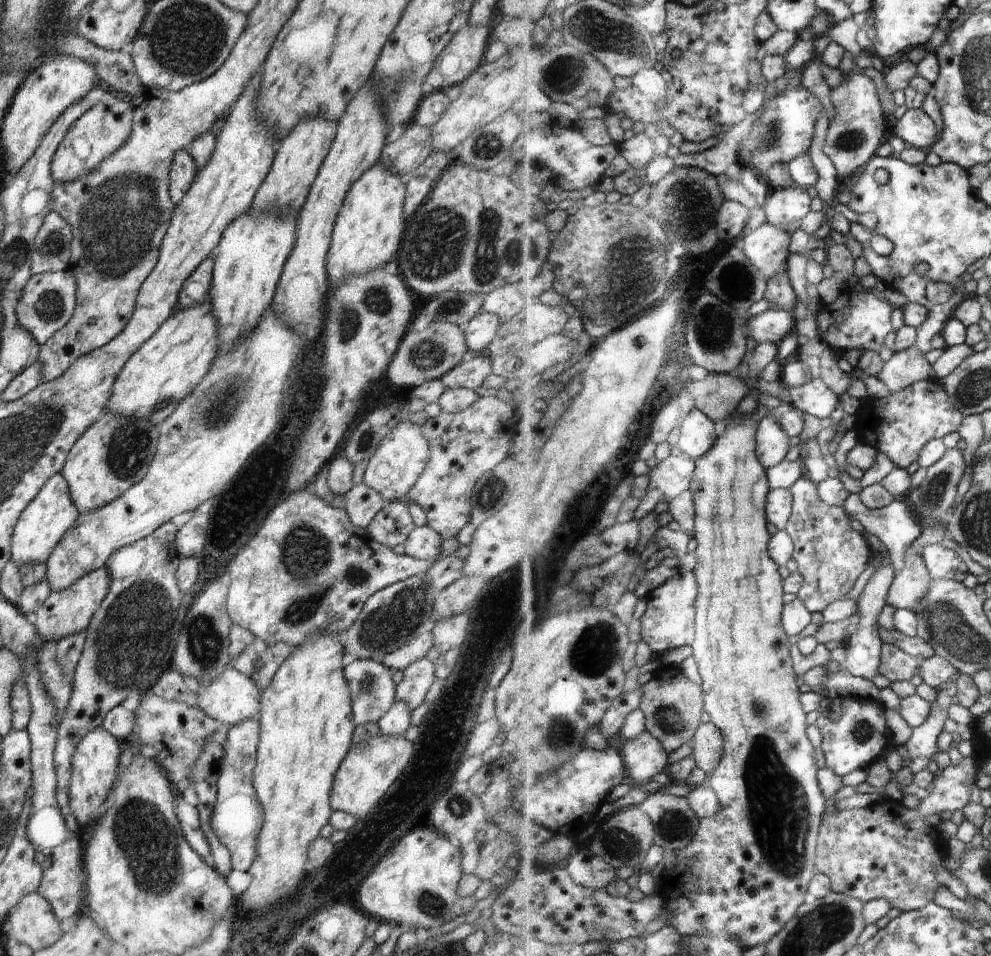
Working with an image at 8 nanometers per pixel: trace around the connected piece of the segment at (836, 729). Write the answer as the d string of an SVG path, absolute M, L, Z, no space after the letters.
M850 698L844 702L844 716L836 722L830 722L830 718L824 718L824 722L818 722L820 730L824 732L824 750L828 756L827 766L836 774L846 777L860 768L870 767L876 758L880 758L886 752L888 746L888 722L884 712L884 705Z

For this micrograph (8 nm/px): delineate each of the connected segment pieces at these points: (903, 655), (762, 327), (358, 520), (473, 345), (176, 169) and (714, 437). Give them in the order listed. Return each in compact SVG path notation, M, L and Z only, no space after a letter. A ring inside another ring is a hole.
M885 643L883 646L883 661L880 674L885 675L891 682L912 681L920 674L922 661L900 648Z
M771 308L750 321L749 333L758 340L758 344L765 342L780 343L795 329L792 312L785 308Z
M362 482L353 487L345 494L345 511L350 522L358 528L367 529L369 524L386 501L373 488Z
M478 313L470 322L463 326L465 341L469 348L469 354L483 354L487 346L494 340L499 318L492 313Z
M186 149L175 154L169 174L169 193L175 208L188 192L197 171L197 166Z
M694 410L690 413L690 418L682 423L682 440L679 440L677 446L695 460L706 457L721 436L718 428L720 423L704 412Z

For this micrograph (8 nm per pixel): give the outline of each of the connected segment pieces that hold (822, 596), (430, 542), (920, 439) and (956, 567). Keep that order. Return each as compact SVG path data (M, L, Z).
M806 474L791 489L795 495L795 508L786 530L795 542L794 559L800 564L798 572L806 578L804 588L799 592L798 597L806 601L812 612L824 612L830 605L836 601L843 601L850 594L858 578L868 570L868 564L874 559L875 548L867 535L854 529L852 516L845 508L827 503L821 497L819 485Z
M427 524L414 527L403 542L405 554L416 560L435 560L440 557L443 538Z
M934 376L889 394L882 399L868 398L857 412L855 425L859 439L869 442L884 452L901 469L910 468L919 462L923 450L934 439L944 439L949 434L959 432L965 414L952 404L941 380Z
M942 544L924 546L923 559L935 579L964 582L970 574L970 568L956 550L943 548Z

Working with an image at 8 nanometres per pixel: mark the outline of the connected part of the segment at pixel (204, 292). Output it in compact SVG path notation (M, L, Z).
M212 256L206 258L184 281L179 292L178 308L189 309L206 302L211 287L214 261Z

